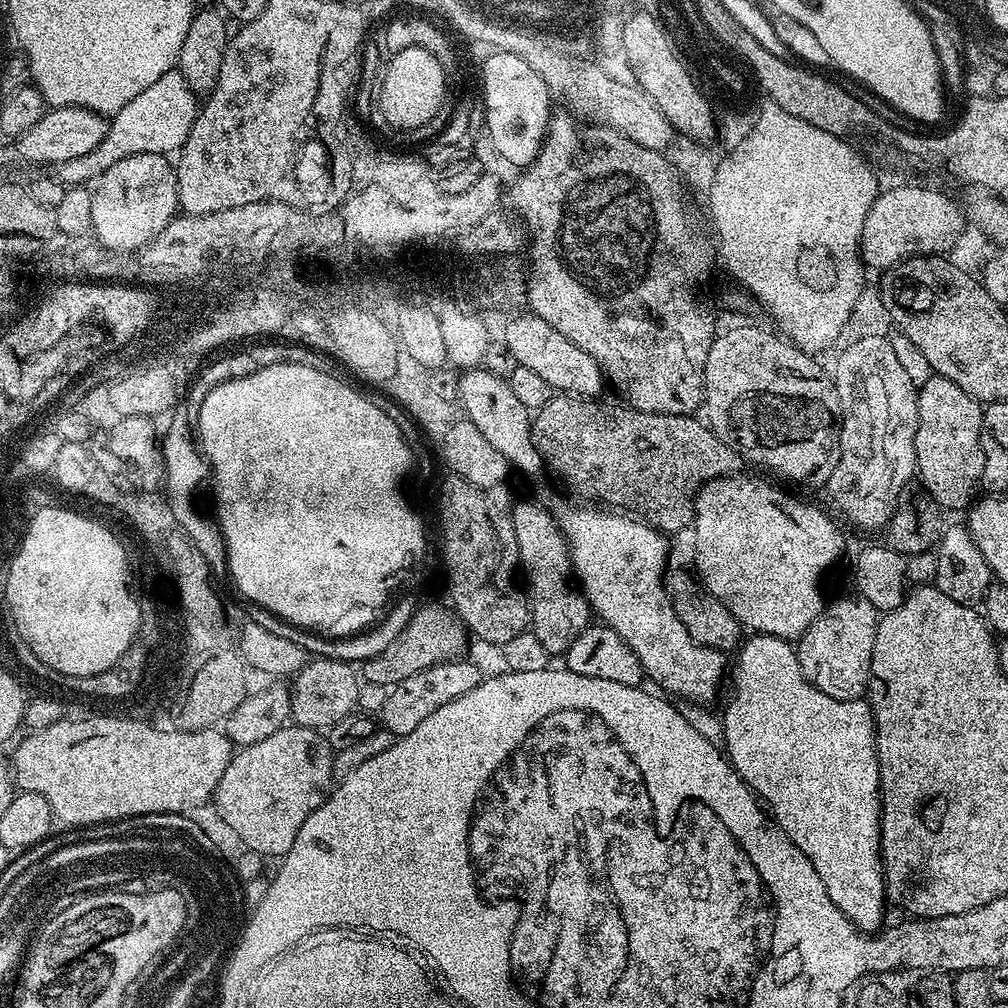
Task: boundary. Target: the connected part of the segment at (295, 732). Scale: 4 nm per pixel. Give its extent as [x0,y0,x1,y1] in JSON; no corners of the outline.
[216,726,333,858]

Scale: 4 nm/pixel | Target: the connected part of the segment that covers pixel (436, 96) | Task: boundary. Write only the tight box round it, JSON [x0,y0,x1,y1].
[380,48,450,128]

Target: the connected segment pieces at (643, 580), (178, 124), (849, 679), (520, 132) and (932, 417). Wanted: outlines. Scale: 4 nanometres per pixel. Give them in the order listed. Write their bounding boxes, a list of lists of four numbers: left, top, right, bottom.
[[555,507,726,705],[58,70,198,186],[795,594,878,700],[480,52,551,170],[916,375,984,509]]

